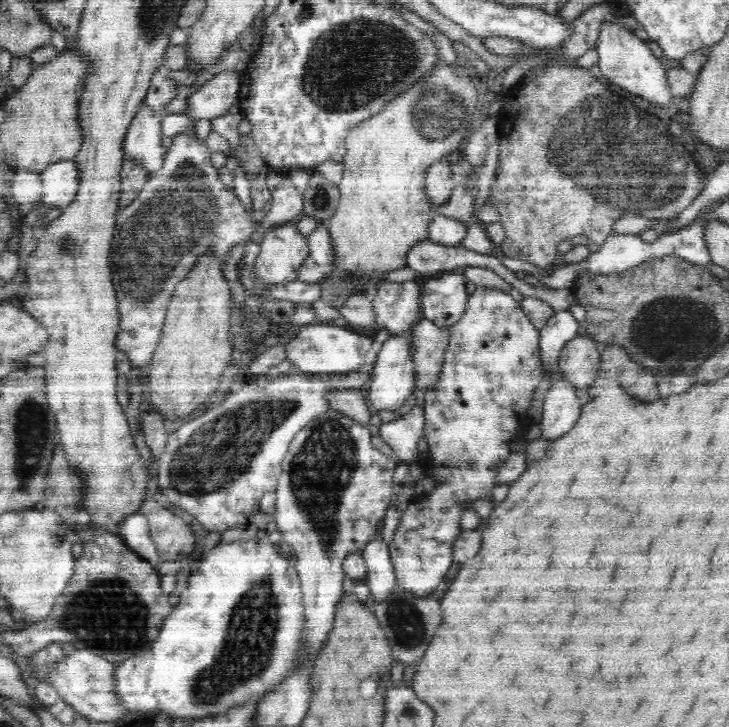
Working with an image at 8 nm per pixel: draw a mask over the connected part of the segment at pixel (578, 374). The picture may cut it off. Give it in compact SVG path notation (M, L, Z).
M578 335L565 344L559 356L560 379L577 390L590 387L601 368L601 346L590 337Z

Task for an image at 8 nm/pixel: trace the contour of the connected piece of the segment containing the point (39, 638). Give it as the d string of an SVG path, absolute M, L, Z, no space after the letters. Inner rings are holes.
M98 532L92 541L78 547L75 562L76 572L72 578L72 586L60 595L60 602L52 608L52 614L36 623L22 625L17 631L2 630L2 641L15 655L32 656L53 643L73 643L77 649L92 648L108 660L124 662L135 657L144 649L150 648L163 628L163 622L172 612L174 606L168 603L168 595L164 595L160 587L160 575L141 555L132 551L115 532Z

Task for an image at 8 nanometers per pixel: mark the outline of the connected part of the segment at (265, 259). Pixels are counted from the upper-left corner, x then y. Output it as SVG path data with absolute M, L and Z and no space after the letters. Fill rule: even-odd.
M290 222L270 228L258 237L261 250L254 273L260 281L286 283L298 281L298 270L309 256L310 246Z

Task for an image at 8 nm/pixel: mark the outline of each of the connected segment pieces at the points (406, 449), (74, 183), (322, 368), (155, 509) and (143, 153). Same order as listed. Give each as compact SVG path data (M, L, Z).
M418 405L402 417L384 422L379 426L379 436L389 444L394 457L404 464L421 462L417 456L417 444L422 440L425 427L425 414Z
M75 160L50 164L41 174L41 200L43 206L64 209L78 190L78 165Z
M317 321L300 328L296 337L284 346L289 362L304 373L317 376L356 370L370 357L370 352L377 347L379 340L380 338L372 340L358 330Z
M150 500L142 502L139 512L148 521L149 534L162 561L186 560L194 546L194 536L190 528L176 514Z
M142 104L122 142L125 159L141 162L149 174L161 170L168 152L168 147L162 144L161 122L158 112Z

